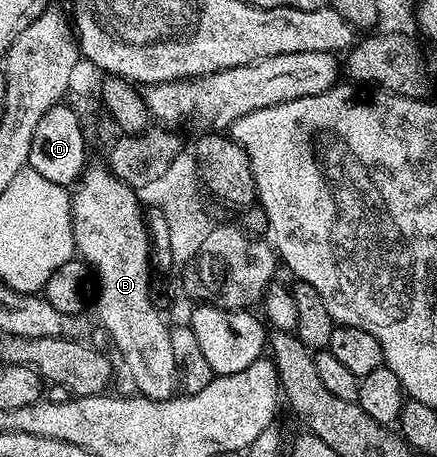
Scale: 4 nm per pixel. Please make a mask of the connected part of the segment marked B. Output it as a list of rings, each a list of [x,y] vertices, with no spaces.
[[[88,167],[74,185],[71,197],[71,225],[75,251],[84,264],[91,269],[94,279],[99,284],[99,297],[94,297],[93,308],[99,315],[105,331],[111,335],[113,343],[123,355],[123,364],[129,375],[135,379],[134,391],[151,400],[170,400],[177,392],[177,377],[173,362],[173,345],[169,343],[171,328],[162,320],[161,312],[150,304],[150,288],[153,283],[153,253],[151,238],[147,231],[144,213],[139,213],[141,203],[136,196],[136,189],[121,182],[110,168]]]

